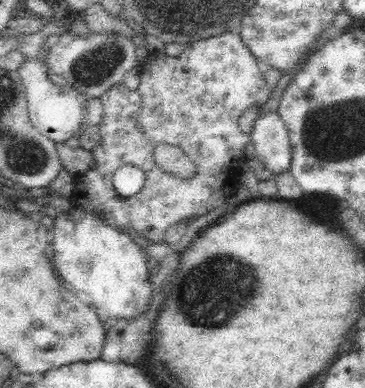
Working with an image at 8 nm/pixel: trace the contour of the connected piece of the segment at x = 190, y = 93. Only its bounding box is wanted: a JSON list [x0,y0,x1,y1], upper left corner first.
[70,31,271,246]

